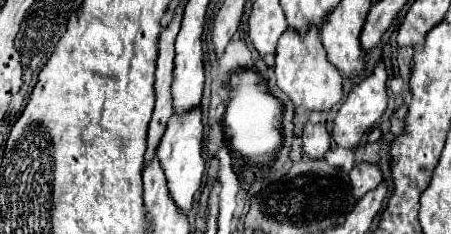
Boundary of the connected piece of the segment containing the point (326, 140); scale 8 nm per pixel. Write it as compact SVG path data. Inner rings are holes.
M306 121L302 131L303 150L312 159L322 159L324 153L330 149L330 135L321 123Z

